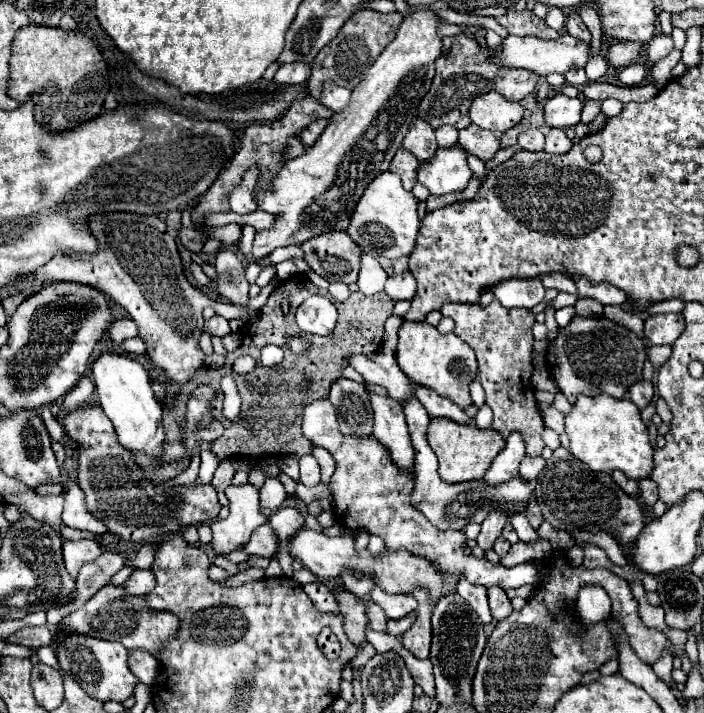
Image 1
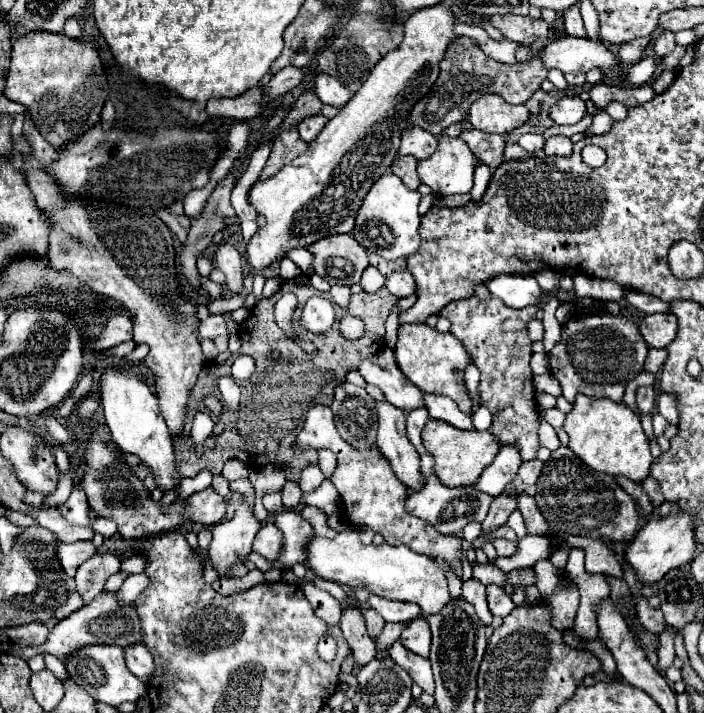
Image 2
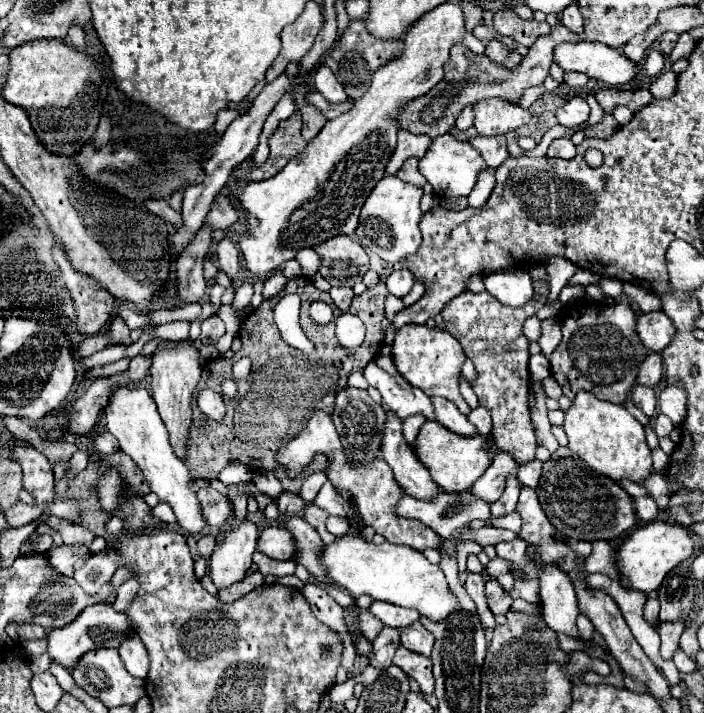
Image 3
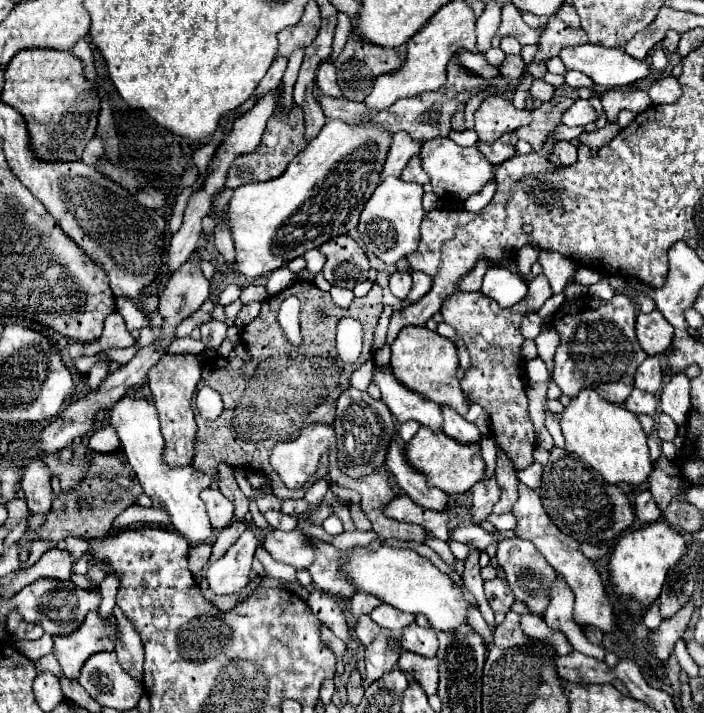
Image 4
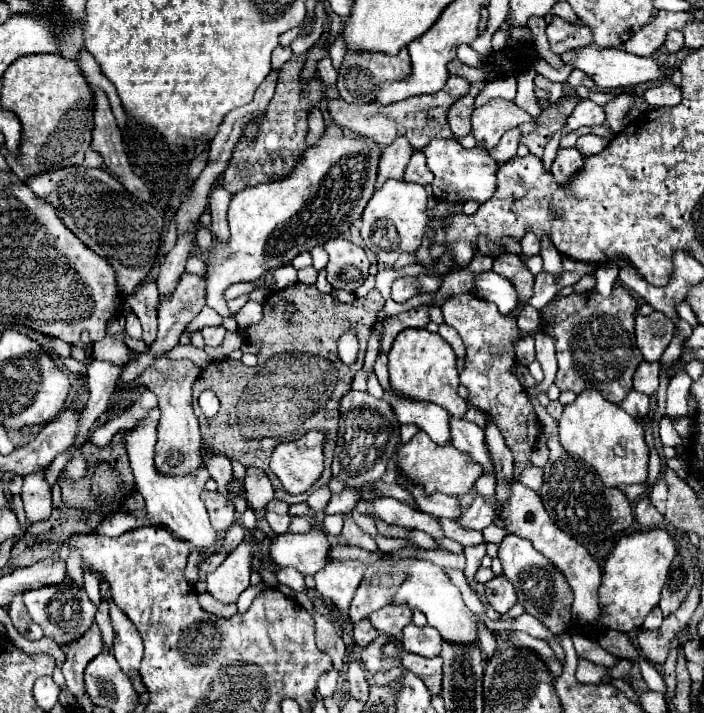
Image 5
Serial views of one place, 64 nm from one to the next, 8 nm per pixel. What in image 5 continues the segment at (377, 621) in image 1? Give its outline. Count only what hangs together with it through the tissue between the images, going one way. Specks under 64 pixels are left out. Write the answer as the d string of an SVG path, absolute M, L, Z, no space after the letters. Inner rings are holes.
M364 618L360 622L354 624L354 640L358 646L368 646L380 632L376 632L376 628L372 628L370 620Z

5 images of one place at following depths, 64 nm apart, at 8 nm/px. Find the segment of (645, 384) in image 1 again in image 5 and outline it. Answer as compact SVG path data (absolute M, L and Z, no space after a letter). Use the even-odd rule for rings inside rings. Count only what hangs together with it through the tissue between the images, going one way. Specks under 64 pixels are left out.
M632 390L632 392L620 402L620 406L622 406L628 414L632 414L632 416L636 416L636 418L642 418L644 414L650 412L650 396Z

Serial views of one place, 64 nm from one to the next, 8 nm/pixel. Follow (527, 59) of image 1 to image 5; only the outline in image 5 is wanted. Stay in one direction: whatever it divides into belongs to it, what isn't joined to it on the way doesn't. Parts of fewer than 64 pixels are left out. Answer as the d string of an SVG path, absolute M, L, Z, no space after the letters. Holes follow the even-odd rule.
M594 44L564 52L562 60L564 60L564 64L570 64L570 66L582 70L584 74L588 74L596 82L598 88L636 86L640 82L654 82L654 80L658 80L664 74L660 64L654 58L632 56L632 54L628 54L626 50L620 50L620 48L596 48Z

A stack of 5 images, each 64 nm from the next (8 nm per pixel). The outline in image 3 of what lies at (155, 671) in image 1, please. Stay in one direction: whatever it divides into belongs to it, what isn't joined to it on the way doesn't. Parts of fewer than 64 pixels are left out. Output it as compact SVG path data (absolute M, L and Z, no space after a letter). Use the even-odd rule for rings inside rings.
M132 636L132 638L124 640L124 644L118 650L120 650L120 658L122 658L126 670L132 676L144 680L144 676L148 674L150 660L148 660L148 652L146 652L142 640L138 636Z

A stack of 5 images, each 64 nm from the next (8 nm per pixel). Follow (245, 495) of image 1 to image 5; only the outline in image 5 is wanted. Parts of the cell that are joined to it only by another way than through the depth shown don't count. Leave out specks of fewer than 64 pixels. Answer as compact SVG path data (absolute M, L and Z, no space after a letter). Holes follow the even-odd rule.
M254 538L242 540L214 572L206 574L208 592L220 602L236 602L240 592L250 586L252 556Z

